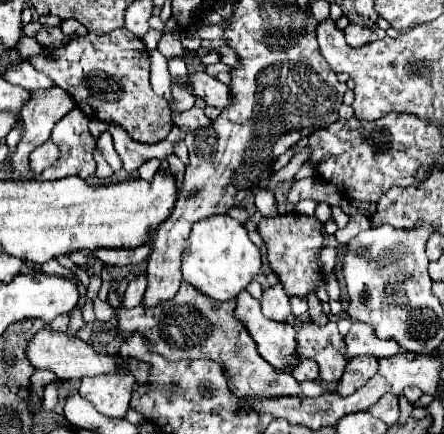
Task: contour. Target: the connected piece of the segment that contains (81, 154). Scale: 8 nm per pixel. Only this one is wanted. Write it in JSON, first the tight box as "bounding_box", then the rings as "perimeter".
{"bounding_box":[40,107,96,179],"perimeter":[[[74,107],[64,119],[60,119],[52,131],[52,141],[60,147],[60,161],[46,169],[40,179],[62,179],[66,175],[78,175],[88,179],[96,171],[94,163],[94,147],[96,141],[88,131],[88,117]]]}

